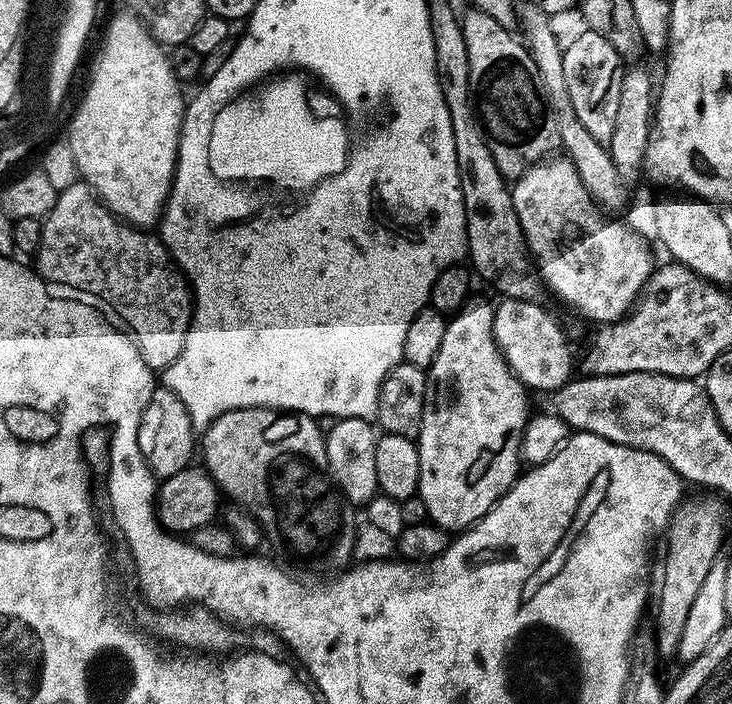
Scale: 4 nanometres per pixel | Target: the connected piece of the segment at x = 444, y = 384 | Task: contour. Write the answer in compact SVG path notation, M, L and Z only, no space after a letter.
M493 305L465 306L448 320L446 338L427 373L428 401L424 404L418 437L420 483L418 497L425 504L427 519L449 534L459 533L481 520L516 483L522 472L520 447L530 419L529 389L513 374L492 332Z

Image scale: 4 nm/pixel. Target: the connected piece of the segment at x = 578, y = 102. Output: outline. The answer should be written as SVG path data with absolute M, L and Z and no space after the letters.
M584 30L563 49L562 71L570 102L586 131L601 142L608 142L614 134L614 118L618 109L622 57L613 41L596 30Z

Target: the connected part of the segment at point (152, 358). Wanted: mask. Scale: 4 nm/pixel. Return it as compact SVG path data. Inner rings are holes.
M80 180L75 181L75 183L76 184L72 184L66 189L61 189L61 192L57 195L56 204L43 219L41 225L41 244L34 260L36 271L44 280L48 280L59 287L63 288L63 286L68 286L72 288L74 292L85 292L89 296L98 297L107 307L109 304L109 306L128 323L128 325L126 325L127 331L134 337L136 347L140 350L140 356L147 362L148 367L153 370L169 368L178 358L178 354L182 354L182 346L186 342L186 334L190 331L190 325L192 323L192 306L194 301L185 277L178 271L169 249L165 248L163 243L161 243L155 235L145 234L143 231L123 224L117 220L103 204L99 203L99 199L87 184Z

